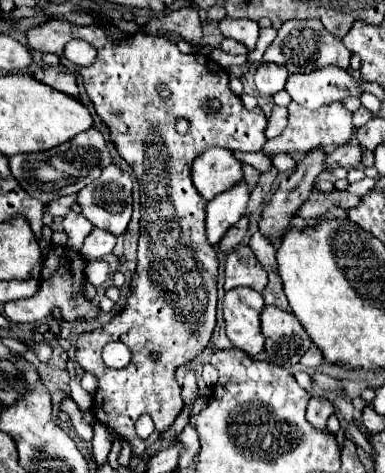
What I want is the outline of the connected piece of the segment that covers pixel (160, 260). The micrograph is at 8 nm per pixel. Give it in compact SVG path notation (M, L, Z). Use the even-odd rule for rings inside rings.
M53 19L45 21L37 27L33 27L27 33L27 43L31 49L41 53L57 53L61 57L63 65L71 65L63 57L63 47L71 39L83 39L89 45L97 49L97 57L91 63L91 67L75 67L79 75L85 79L85 91L99 113L99 117L105 121L105 125L111 131L111 141L115 143L119 155L133 167L139 187L141 187L141 237L139 237L139 251L137 251L137 267L129 285L129 297L127 305L121 313L117 313L109 325L99 327L91 333L81 333L77 337L77 363L83 371L93 373L99 379L99 387L93 399L91 411L95 413L97 421L105 427L113 429L119 437L129 439L133 445L133 455L143 455L143 451L155 443L161 433L165 433L177 419L177 415L183 409L181 399L181 387L177 387L175 371L179 365L195 359L205 345L211 339L213 327L215 327L215 307L217 307L217 275L219 275L219 261L215 249L209 245L205 235L205 201L197 193L191 181L191 163L195 157L199 157L207 147L223 147L229 151L261 151L265 145L265 127L267 117L261 111L261 107L249 111L243 107L241 99L229 89L229 75L227 71L215 63L207 55L183 55L175 43L167 41L165 37L137 33L131 39L113 45L105 37L105 29L101 25L91 27L77 27L65 19ZM159 85L167 85L171 91L169 99L163 99L157 91ZM207 99L219 99L221 111L219 113L205 113L205 101ZM177 117L187 117L191 121L191 127L185 135L179 135L175 131ZM109 341L121 341L131 351L131 361L123 369L107 369L107 365L101 359L101 351ZM159 353L161 357L153 361L149 355ZM143 415L151 415L155 423L153 435L143 441L135 433L135 421Z

